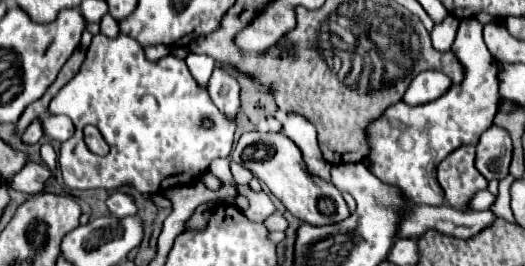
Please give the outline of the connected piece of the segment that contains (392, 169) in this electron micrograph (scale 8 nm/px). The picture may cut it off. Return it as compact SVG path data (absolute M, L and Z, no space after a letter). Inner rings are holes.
M460 20L452 52L464 68L464 80L458 86L450 86L442 98L422 106L398 102L366 126L366 140L370 148L366 156L368 170L384 184L398 186L400 196L414 206L444 204L444 194L436 180L438 162L464 144L478 144L478 138L492 126L492 118L498 112L498 64L486 50L482 24L478 20Z

